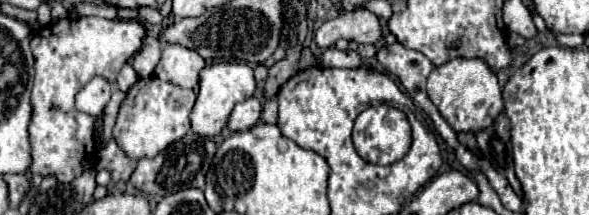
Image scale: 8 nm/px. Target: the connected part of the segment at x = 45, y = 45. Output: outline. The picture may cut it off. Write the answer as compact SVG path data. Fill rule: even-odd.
M83 16L77 20L61 20L51 26L45 26L41 32L33 34L31 50L35 56L35 82L31 90L31 104L33 104L33 120L29 126L31 138L31 174L41 174L43 178L55 176L59 182L71 182L79 174L85 172L85 142L95 142L95 126L97 118L75 108L77 90L81 90L93 76L103 76L109 82L115 82L121 66L133 58L145 38L145 28L137 20L105 20Z

